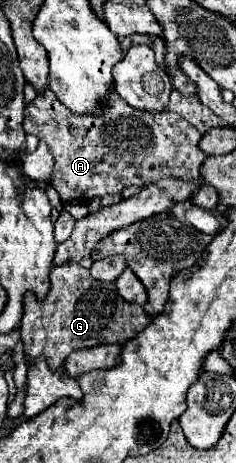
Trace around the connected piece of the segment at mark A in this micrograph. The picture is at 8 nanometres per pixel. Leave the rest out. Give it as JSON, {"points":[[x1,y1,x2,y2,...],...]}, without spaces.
{"points":[[43,91,25,107,23,129,47,143,55,161,49,183,63,203,115,195,125,187,145,187,163,177,197,179,205,159,199,149,201,133,181,115,137,111,119,99,115,91,111,91,105,111,97,117,73,115,57,101,53,91]]}

